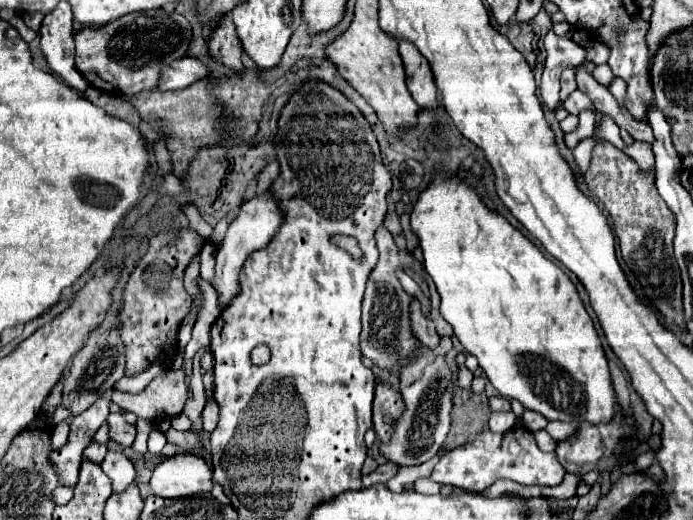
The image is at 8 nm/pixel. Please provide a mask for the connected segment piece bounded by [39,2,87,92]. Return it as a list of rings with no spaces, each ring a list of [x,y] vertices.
[[[59,2],[55,10],[45,14],[39,34],[41,34],[41,50],[53,72],[63,76],[71,88],[83,92],[87,88],[87,82],[75,70],[75,62],[73,62],[75,44],[73,44],[71,6],[67,2]]]

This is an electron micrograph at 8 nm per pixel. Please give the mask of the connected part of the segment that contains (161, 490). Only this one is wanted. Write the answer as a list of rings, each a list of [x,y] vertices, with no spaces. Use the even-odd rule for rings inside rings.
[[[179,452],[159,462],[149,484],[153,494],[161,498],[185,498],[213,490],[211,470],[201,456],[191,452]]]

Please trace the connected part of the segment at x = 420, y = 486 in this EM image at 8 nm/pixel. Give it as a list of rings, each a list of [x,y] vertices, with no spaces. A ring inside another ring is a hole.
[[[420,478],[414,484],[417,492],[426,495],[436,495],[440,493],[441,484],[433,482],[430,478]]]

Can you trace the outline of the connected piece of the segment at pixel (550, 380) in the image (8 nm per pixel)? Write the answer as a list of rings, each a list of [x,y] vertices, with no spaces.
[[[437,174],[437,178],[429,184],[429,188],[419,196],[419,200],[411,212],[411,228],[419,236],[419,244],[421,244],[423,256],[425,256],[425,270],[433,278],[437,292],[441,296],[441,316],[453,326],[453,332],[455,332],[457,340],[461,342],[461,346],[479,360],[479,366],[483,368],[483,372],[487,374],[487,378],[499,390],[501,396],[519,400],[525,409],[542,414],[548,421],[585,420],[589,424],[611,422],[611,418],[617,412],[617,406],[615,406],[615,392],[613,392],[609,362],[607,362],[605,352],[601,348],[601,340],[599,340],[599,334],[593,326],[593,320],[585,312],[583,302],[581,302],[573,282],[555,262],[545,258],[541,254],[541,250],[531,240],[527,240],[517,228],[513,228],[503,216],[487,210],[487,206],[479,200],[479,196],[473,192],[473,188],[465,180],[459,180],[457,176],[445,178],[443,174]]]

